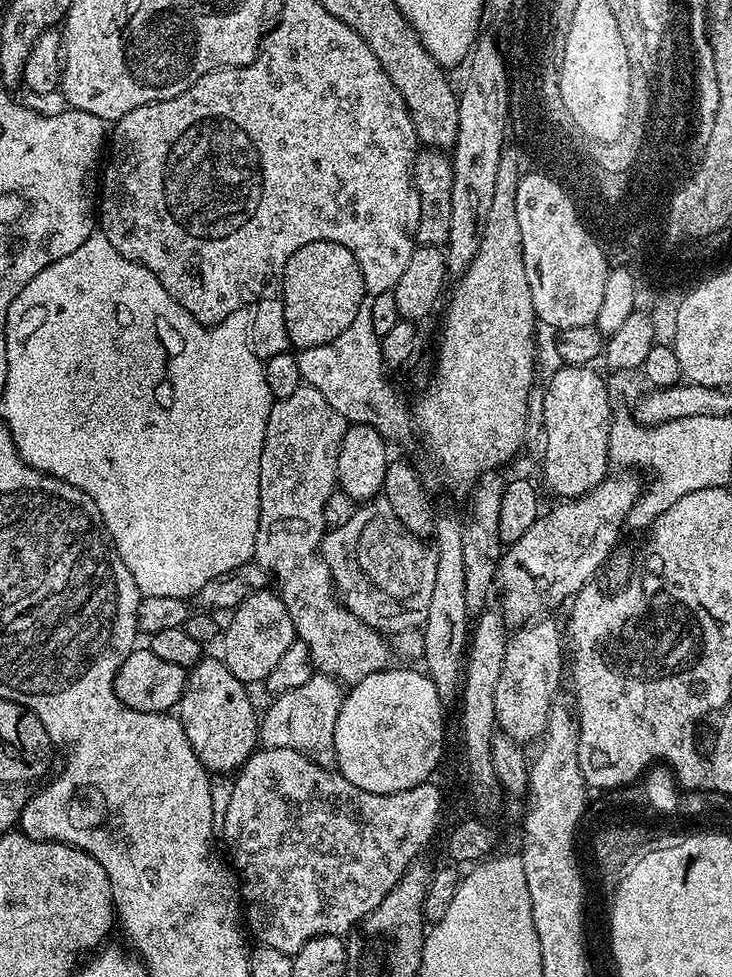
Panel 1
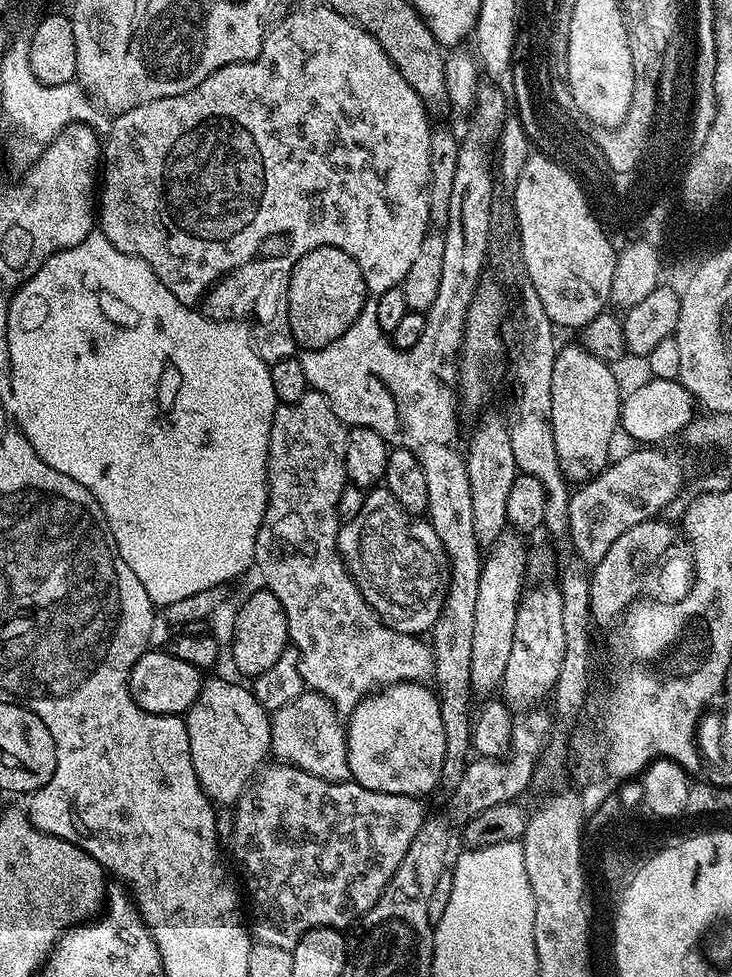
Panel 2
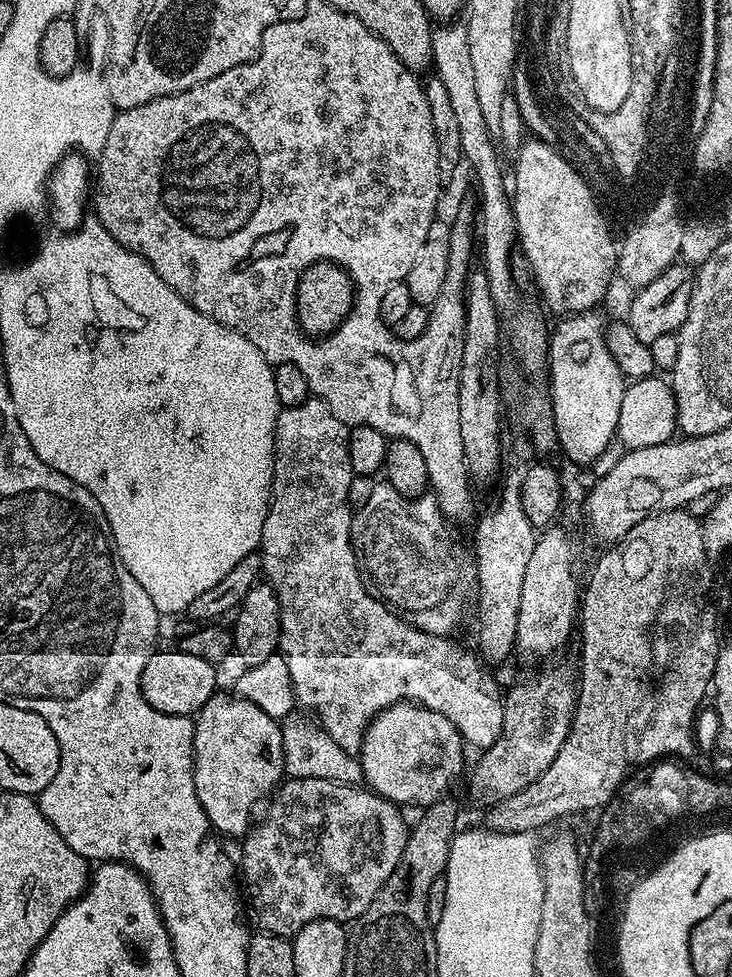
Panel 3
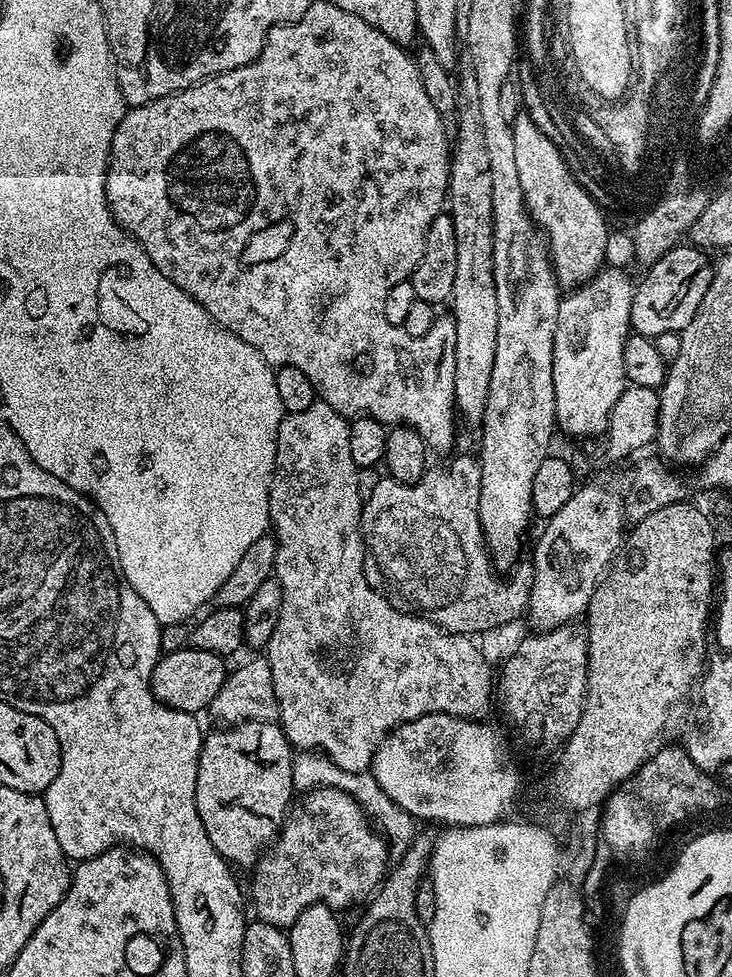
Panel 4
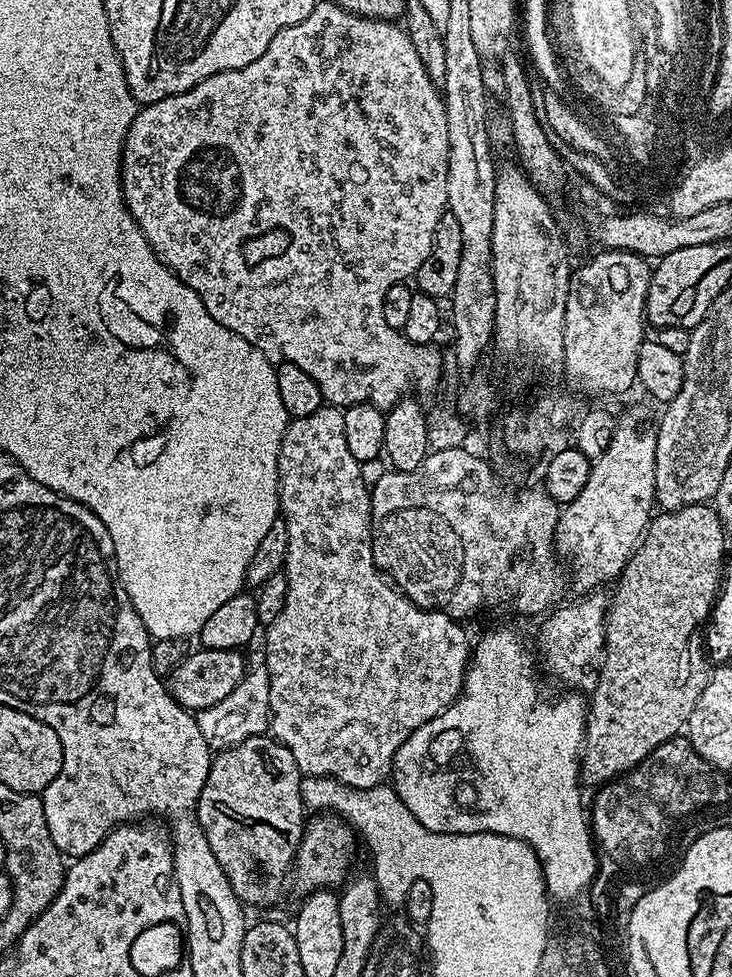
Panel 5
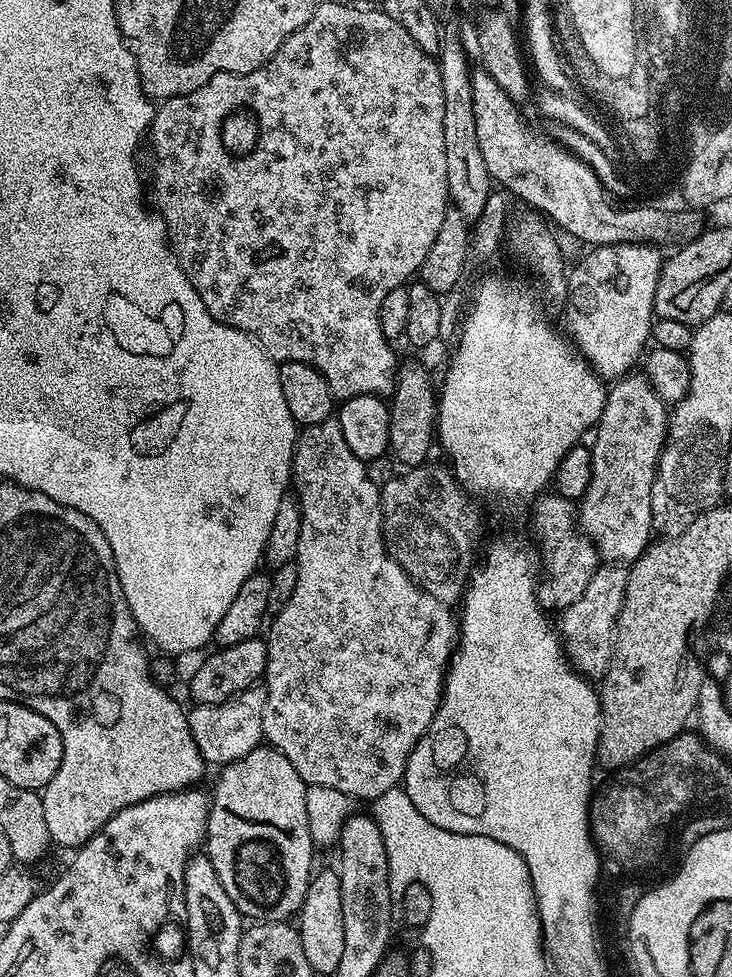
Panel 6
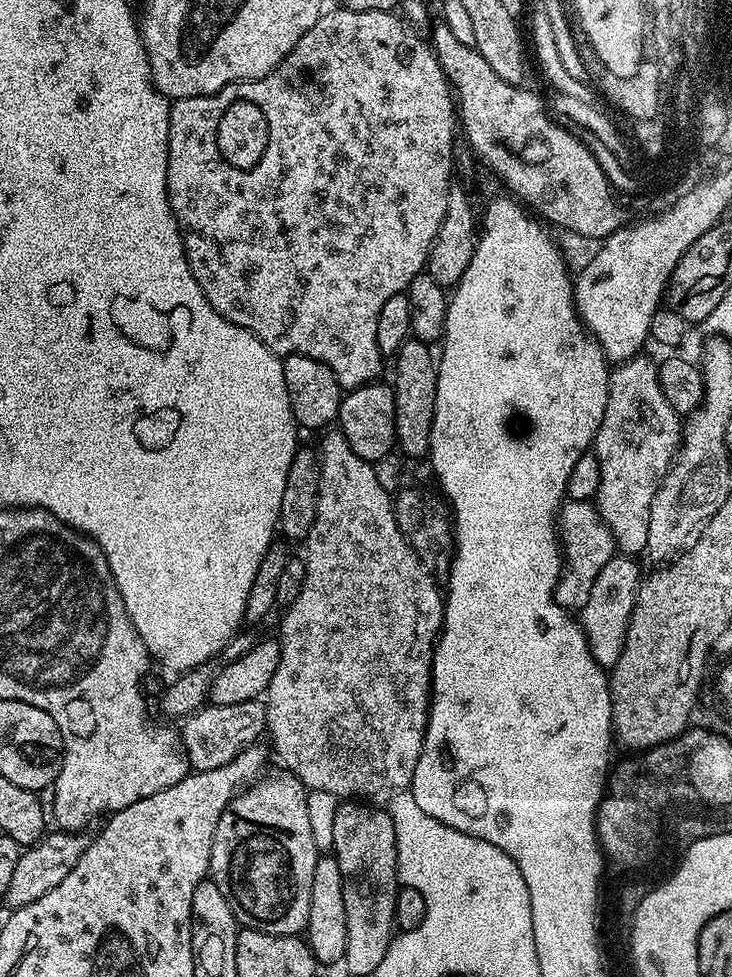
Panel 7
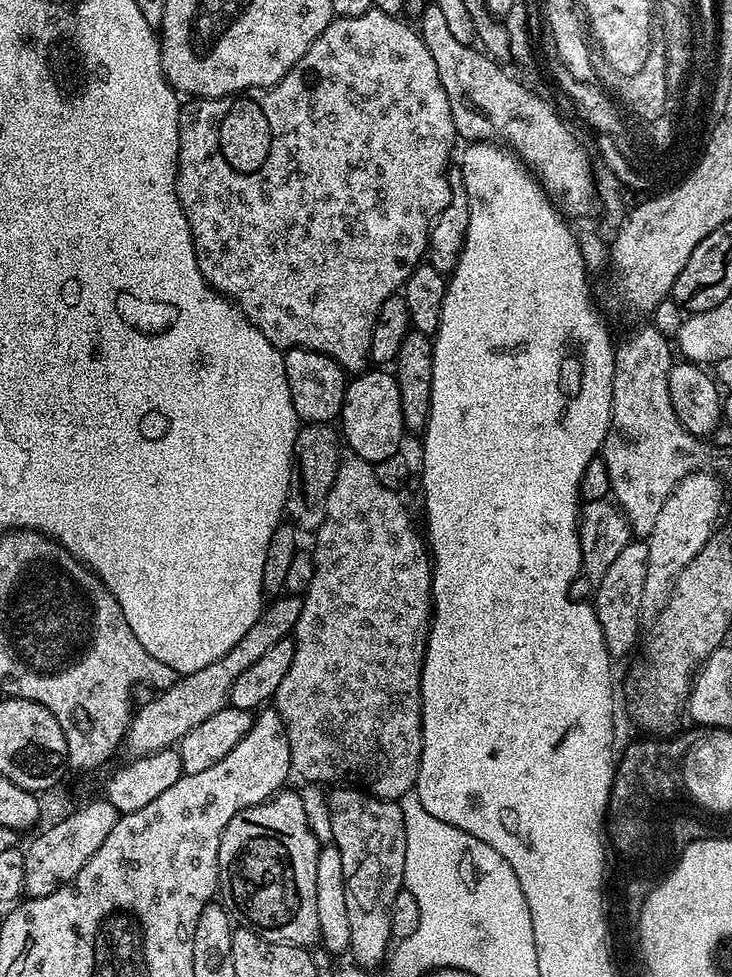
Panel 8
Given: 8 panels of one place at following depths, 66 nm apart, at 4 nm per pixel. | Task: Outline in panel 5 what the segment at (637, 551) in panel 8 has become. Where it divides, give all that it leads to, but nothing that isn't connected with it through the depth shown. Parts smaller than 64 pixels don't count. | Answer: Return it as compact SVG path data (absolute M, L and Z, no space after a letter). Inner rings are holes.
M597 590L579 597L578 599L580 600L572 604L566 606L559 605L544 618L546 620L543 622L538 634L538 650L541 656L539 656L539 659L543 669L545 666L547 672L558 683L568 687L565 689L582 694L590 694L596 689L597 678L604 659L606 634L604 619L607 616L609 597L602 593L603 591Z

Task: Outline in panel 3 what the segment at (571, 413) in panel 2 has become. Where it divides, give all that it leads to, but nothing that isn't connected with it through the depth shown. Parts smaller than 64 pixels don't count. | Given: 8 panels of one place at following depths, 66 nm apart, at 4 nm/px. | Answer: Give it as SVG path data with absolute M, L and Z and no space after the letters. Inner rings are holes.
M596 310L578 312L574 316L557 319L548 342L547 367L550 369L550 399L554 410L556 443L561 453L564 451L574 463L584 466L590 466L601 454L609 451L611 444L608 443L616 440L618 410L622 407L622 394L626 387L626 377L620 371L618 362L614 362L604 340L606 320L598 313Z

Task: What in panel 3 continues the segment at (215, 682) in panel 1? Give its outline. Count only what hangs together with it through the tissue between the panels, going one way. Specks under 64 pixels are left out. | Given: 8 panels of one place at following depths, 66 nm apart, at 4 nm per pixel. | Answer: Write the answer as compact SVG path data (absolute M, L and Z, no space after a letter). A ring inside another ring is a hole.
M217 694L200 707L192 729L192 769L198 802L202 802L202 810L206 810L208 820L221 837L243 837L253 827L252 815L255 814L256 807L260 803L263 805L285 779L282 727L274 718L270 718L270 714L266 714L266 710L258 710L258 706L249 700L243 700L235 694Z

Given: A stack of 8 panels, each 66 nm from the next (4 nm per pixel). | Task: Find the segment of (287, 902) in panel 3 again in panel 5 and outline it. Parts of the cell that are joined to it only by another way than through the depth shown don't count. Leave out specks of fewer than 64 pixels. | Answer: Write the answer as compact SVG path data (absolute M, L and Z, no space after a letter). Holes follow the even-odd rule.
M313 815L304 825L304 833L290 873L291 883L296 883L300 894L339 889L353 871L351 868L356 860L356 840L358 842L358 836L352 825L341 816Z

